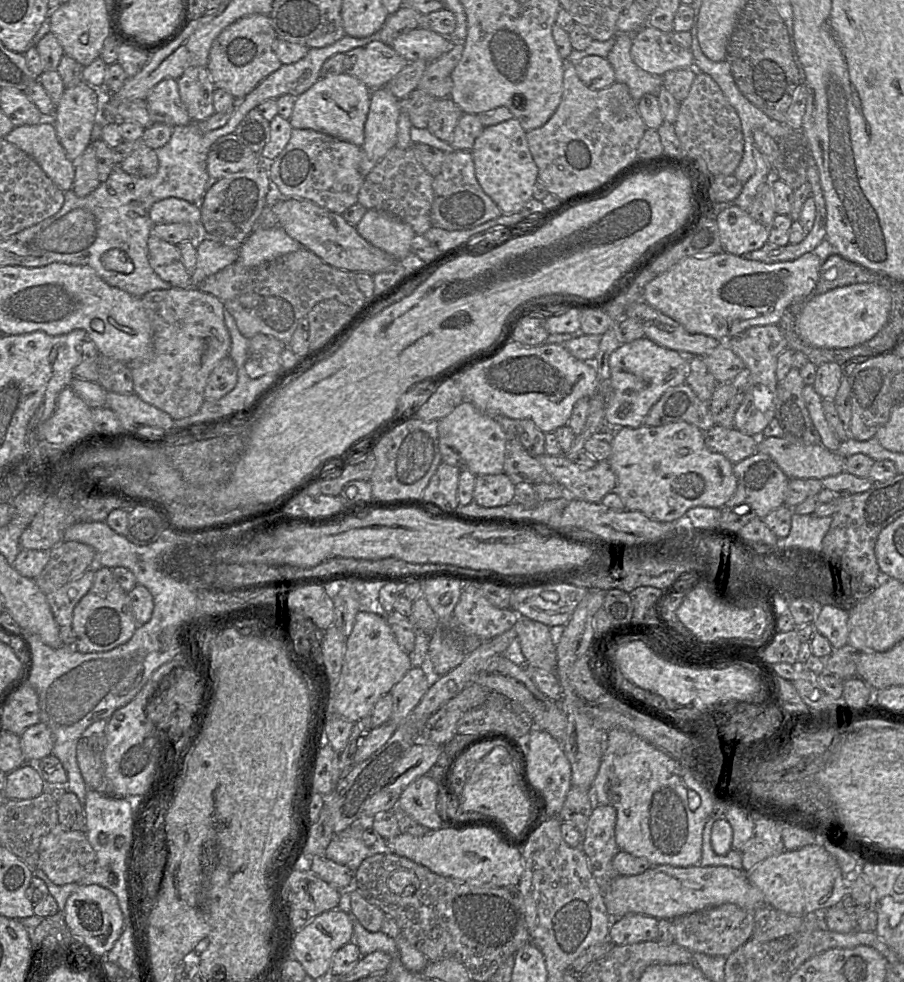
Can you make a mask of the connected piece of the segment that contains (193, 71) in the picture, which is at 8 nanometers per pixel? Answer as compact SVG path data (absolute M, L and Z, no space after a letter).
M207 67L188 68L177 83L181 101L192 121L203 121L216 113L213 106L215 87Z

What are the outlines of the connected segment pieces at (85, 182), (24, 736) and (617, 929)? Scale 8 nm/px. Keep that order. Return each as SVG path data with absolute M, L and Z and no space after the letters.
M93 141L74 162L75 176L72 190L78 197L85 197L92 193L99 185L96 151Z
M39 722L20 735L20 746L26 761L40 760L51 754L54 741L49 727Z
M627 914L612 919L608 939L615 946L653 941L657 938L657 930L658 919L641 914Z

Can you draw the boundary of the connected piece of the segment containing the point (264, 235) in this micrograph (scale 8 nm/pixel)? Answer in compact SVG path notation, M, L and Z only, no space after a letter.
M281 227L255 228L240 246L235 262L246 267L256 267L302 247Z

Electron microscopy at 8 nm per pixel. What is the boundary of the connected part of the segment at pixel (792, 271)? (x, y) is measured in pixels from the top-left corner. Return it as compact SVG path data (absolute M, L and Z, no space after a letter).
M726 252L704 257L686 257L668 271L655 276L644 288L643 300L652 308L681 324L691 334L711 336L720 343L751 326L777 324L784 311L796 299L815 288L820 275L821 259L808 252L796 260L764 263L746 260Z

